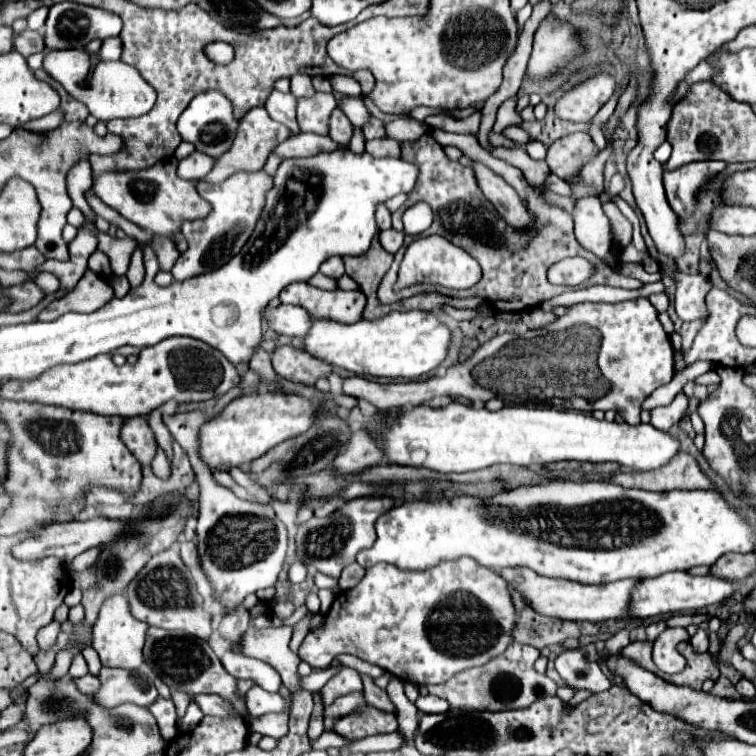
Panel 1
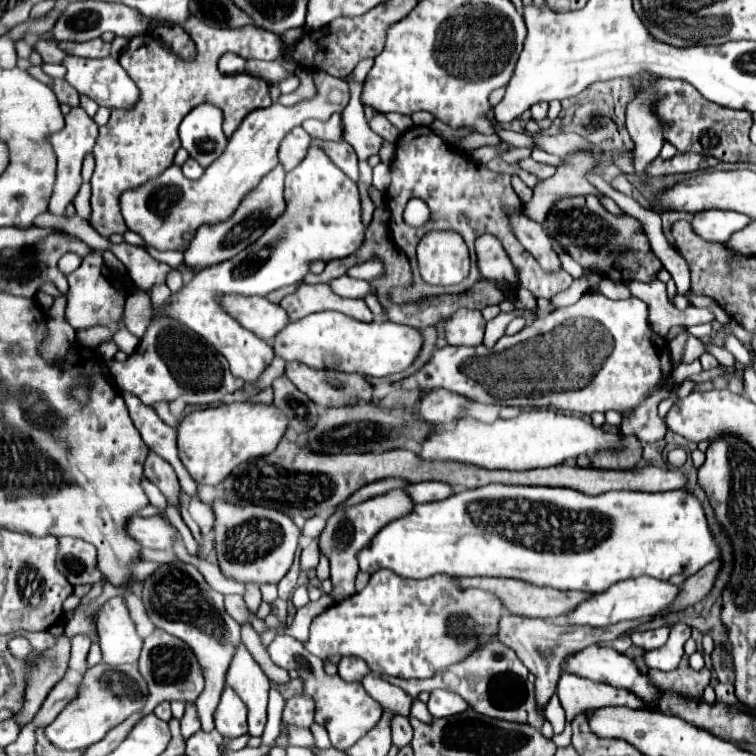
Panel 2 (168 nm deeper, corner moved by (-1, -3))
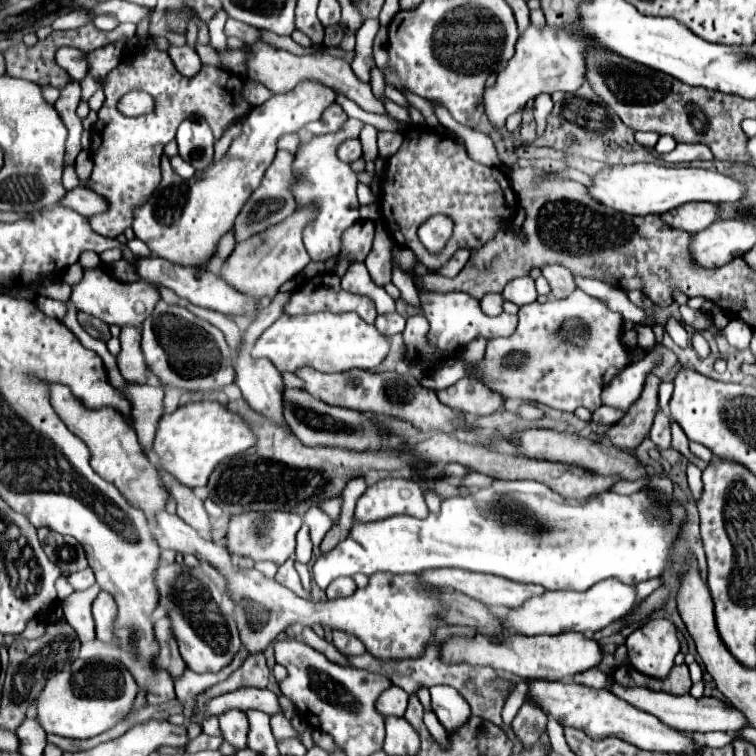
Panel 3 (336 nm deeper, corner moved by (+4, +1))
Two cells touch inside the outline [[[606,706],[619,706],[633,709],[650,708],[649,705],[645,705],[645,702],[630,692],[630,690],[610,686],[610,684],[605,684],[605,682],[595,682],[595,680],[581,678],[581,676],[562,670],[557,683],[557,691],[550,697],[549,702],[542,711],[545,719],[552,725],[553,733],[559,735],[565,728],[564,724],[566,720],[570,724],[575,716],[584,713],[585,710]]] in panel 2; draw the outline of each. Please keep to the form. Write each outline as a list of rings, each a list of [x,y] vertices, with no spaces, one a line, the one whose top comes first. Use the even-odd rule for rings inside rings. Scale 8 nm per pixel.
[[[563,670],[557,683],[556,693],[565,711],[565,720],[568,720],[568,724],[585,710],[599,707],[650,708],[630,690],[610,686],[605,682],[581,678],[581,676]]]
[[[556,692],[550,697],[549,702],[542,711],[545,715],[545,719],[552,725],[553,733],[556,735],[561,734],[565,728],[565,711],[561,702],[559,702]]]

